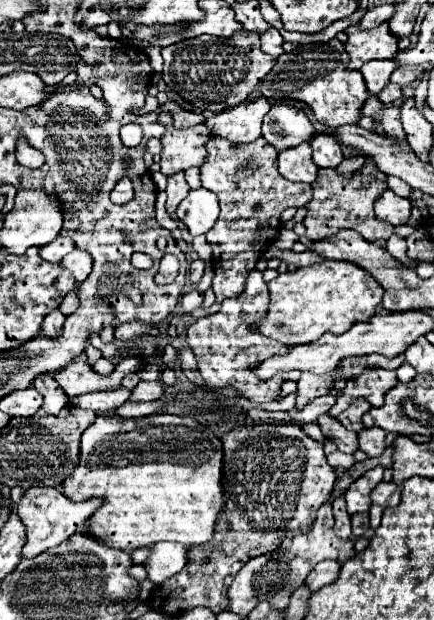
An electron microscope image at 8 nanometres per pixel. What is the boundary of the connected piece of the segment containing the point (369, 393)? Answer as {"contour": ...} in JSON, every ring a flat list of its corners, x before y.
{"contour":[[364,368,364,372,360,376,354,376,346,382,346,388,342,390,342,396,338,396,336,404,330,408,330,414,338,416,356,398,366,398,372,406,382,406,386,390,390,390,396,384,398,384,396,370]]}

